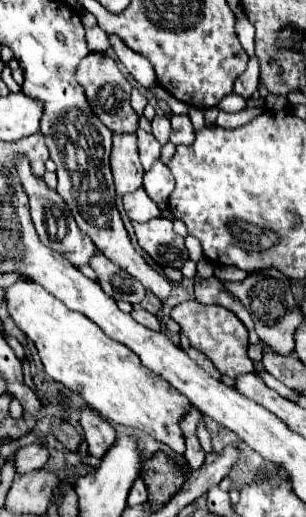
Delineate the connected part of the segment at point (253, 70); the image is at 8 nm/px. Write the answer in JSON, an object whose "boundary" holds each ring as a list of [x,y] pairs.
{"boundary":[[[252,56],[250,62],[248,62],[248,66],[246,66],[246,70],[236,78],[234,94],[250,98],[256,92],[258,82],[260,82],[260,64],[258,64],[258,58]]]}

